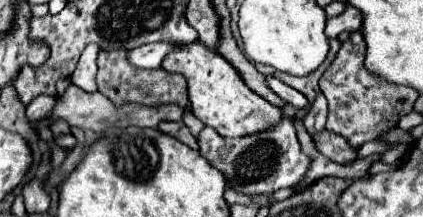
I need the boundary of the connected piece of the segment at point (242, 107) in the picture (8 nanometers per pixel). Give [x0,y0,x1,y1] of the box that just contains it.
[162,41,282,137]

